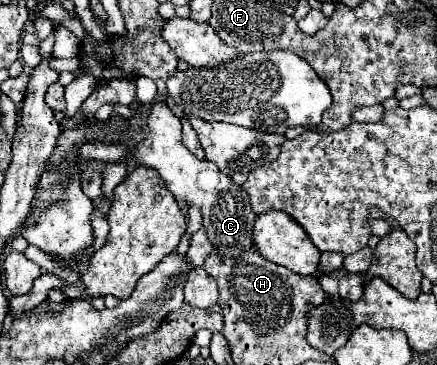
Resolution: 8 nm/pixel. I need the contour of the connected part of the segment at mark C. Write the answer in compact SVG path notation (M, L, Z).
M156 102L152 106L148 116L148 130L148 138L130 152L130 158L136 164L156 168L178 202L200 208L202 228L208 230L208 240L218 254L236 258L236 254L256 250L256 244L252 242L252 226L256 214L252 206L248 206L248 194L244 194L244 188L236 184L230 174L220 172L216 164L198 160L192 152L188 152L188 148L182 144L180 118L176 118L164 102Z

